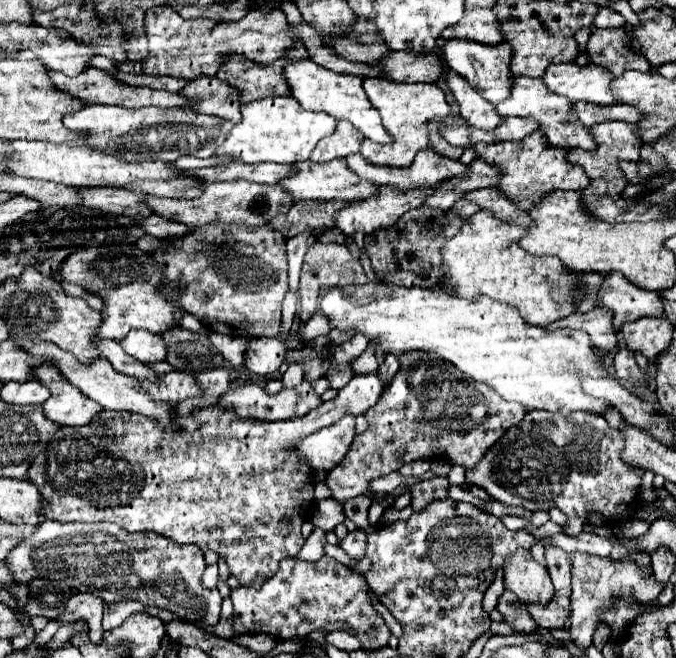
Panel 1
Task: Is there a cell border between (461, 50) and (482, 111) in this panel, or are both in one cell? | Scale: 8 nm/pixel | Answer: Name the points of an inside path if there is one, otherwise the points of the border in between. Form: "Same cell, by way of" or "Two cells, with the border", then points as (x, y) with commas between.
Two cells, with the border (446, 68), (453, 69), (458, 75), (461, 75), (468, 81), (470, 87), (480, 94), (480, 97), (493, 103), (495, 106)

